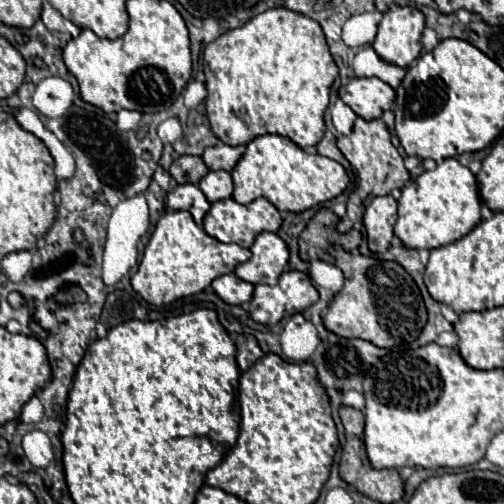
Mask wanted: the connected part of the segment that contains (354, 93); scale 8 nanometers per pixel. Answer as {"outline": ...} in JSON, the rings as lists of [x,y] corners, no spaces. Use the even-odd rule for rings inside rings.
{"outline":[[[378,77],[368,79],[350,79],[346,85],[340,87],[340,99],[352,107],[356,115],[366,121],[382,117],[394,103],[394,89],[388,83],[380,81]]]}

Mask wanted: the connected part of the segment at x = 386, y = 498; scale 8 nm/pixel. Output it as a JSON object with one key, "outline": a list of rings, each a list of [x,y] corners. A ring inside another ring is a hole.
{"outline":[[[342,407],[340,409],[340,419],[344,423],[346,429],[346,445],[342,451],[342,459],[340,459],[340,477],[356,487],[360,493],[364,493],[366,497],[380,501],[380,503],[396,503],[404,497],[404,481],[400,477],[398,469],[374,469],[366,457],[366,449],[364,449],[364,413],[352,407]]]}

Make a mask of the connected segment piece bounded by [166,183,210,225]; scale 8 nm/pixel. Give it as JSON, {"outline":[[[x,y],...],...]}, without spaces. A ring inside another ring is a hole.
{"outline":[[[192,183],[178,185],[176,189],[172,189],[166,197],[166,205],[174,211],[190,211],[198,225],[202,225],[202,219],[210,209],[210,201],[204,197],[200,187]]]}

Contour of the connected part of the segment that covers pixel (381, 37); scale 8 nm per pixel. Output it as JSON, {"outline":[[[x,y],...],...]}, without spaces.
{"outline":[[[398,7],[398,9],[388,9],[378,25],[378,35],[376,35],[376,41],[374,41],[374,51],[390,61],[390,63],[396,63],[400,67],[408,67],[422,51],[422,29],[424,29],[424,13],[416,7]]]}

